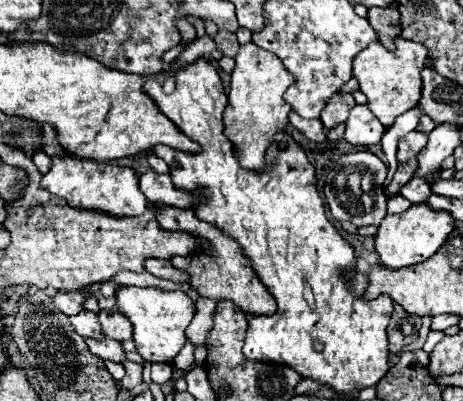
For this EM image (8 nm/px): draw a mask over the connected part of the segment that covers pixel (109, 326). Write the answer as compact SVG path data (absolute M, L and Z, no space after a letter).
M116 308L112 310L100 310L98 312L102 330L106 336L114 338L114 340L132 340L132 324L126 316L122 316Z

